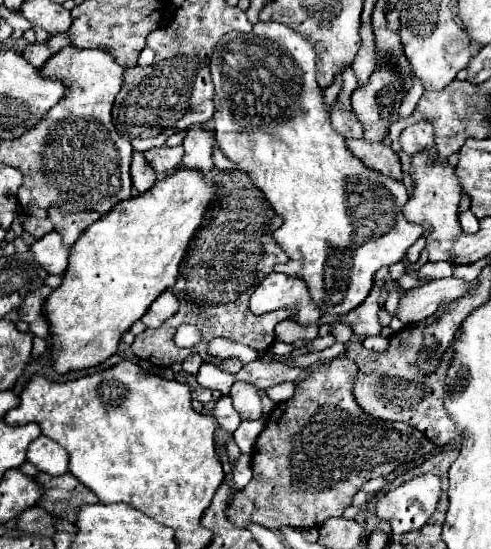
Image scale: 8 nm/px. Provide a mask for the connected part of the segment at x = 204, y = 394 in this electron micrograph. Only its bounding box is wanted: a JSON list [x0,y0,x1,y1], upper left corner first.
[192,376,222,402]

